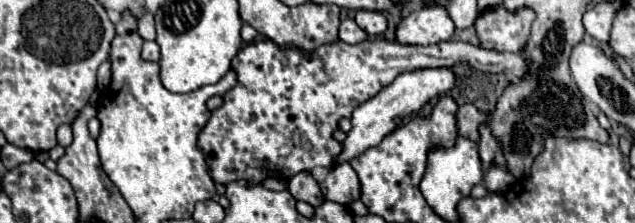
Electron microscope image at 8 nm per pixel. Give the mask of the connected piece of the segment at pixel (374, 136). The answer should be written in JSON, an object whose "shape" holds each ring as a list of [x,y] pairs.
{"shape":[[[443,67],[443,69],[417,69],[417,71],[409,71],[409,73],[399,75],[391,85],[381,89],[373,99],[361,103],[361,107],[357,107],[357,111],[353,111],[351,131],[347,133],[345,141],[341,143],[343,149],[341,149],[341,155],[337,155],[337,163],[333,163],[333,167],[341,165],[345,161],[351,161],[357,155],[365,153],[369,147],[375,147],[377,143],[381,143],[381,139],[385,135],[389,135],[393,129],[397,129],[401,125],[405,115],[419,111],[429,99],[447,93],[453,85],[455,85],[455,77],[453,77],[453,71],[447,67]]]}

